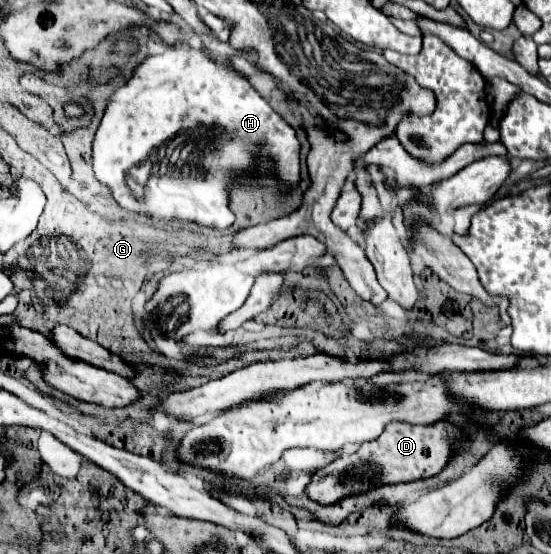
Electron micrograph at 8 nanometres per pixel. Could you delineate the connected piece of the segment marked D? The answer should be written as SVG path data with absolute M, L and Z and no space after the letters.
M390 423L384 433L364 443L356 453L336 459L322 471L314 473L308 483L308 495L316 503L332 505L346 495L358 495L370 491L378 485L386 483L406 483L416 479L426 479L442 471L448 463L456 441L460 441L460 433L450 423L434 423L434 425L408 425L408 423Z

